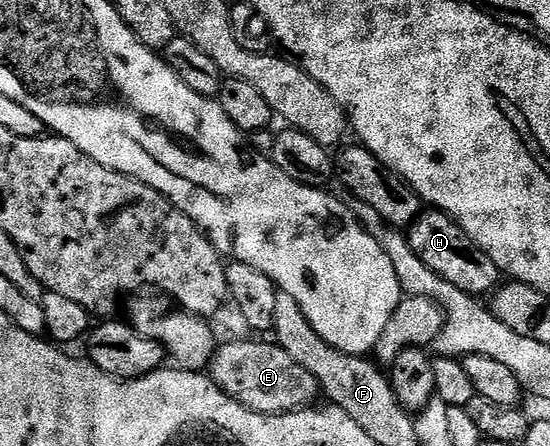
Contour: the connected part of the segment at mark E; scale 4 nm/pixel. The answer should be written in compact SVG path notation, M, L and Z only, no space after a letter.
M234 339L217 348L214 352L214 359L208 368L210 380L223 391L228 397L235 399L240 405L252 409L261 415L287 415L293 411L301 411L309 408L314 398L319 398L320 388L316 377L304 369L304 365L292 361L288 353L279 347L277 342L257 343L254 339Z

